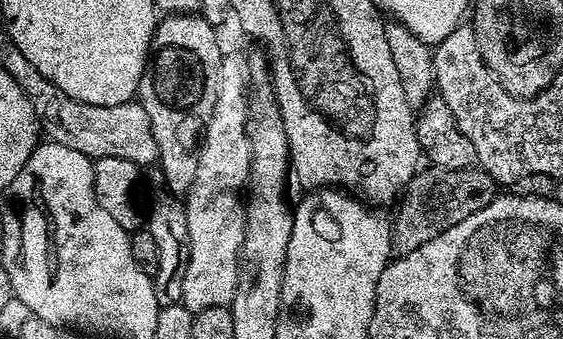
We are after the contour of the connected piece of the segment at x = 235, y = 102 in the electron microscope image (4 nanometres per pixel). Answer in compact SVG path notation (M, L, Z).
M232 51L223 56L218 69L218 93L214 109L196 152L198 169L194 169L194 181L183 196L186 226L190 229L190 261L186 265L186 278L182 280L182 297L180 302L186 309L198 312L202 309L227 307L232 302L238 289L240 276L240 250L244 244L244 208L242 192L248 182L252 168L252 150L248 140L248 101L250 98L250 80L248 77L249 56Z

